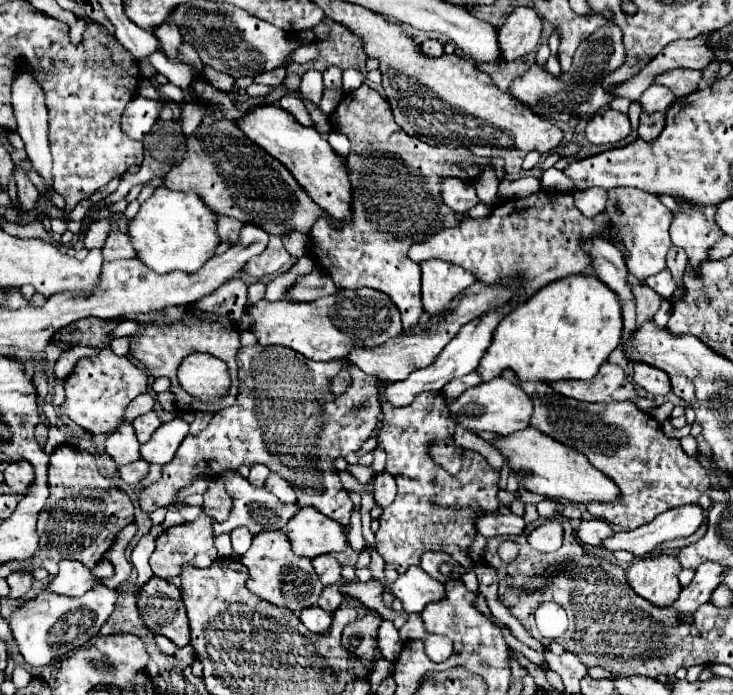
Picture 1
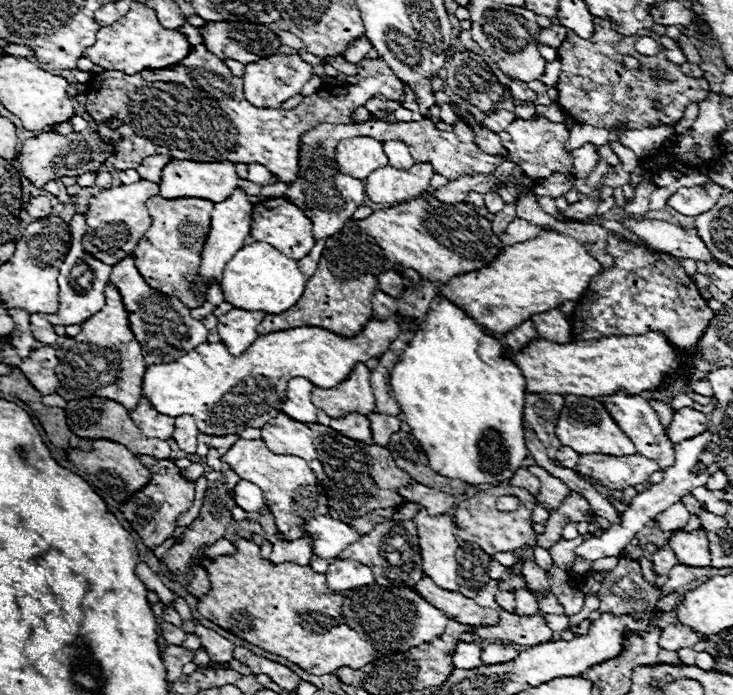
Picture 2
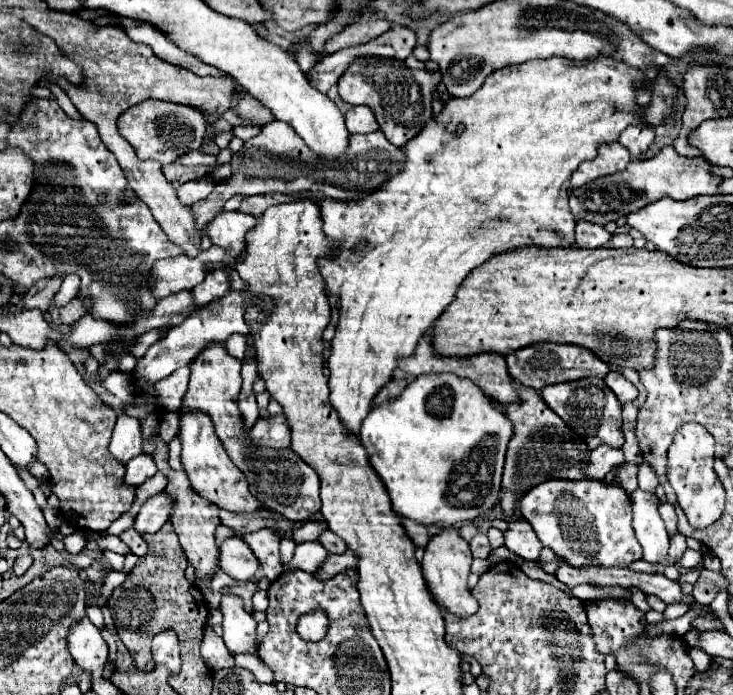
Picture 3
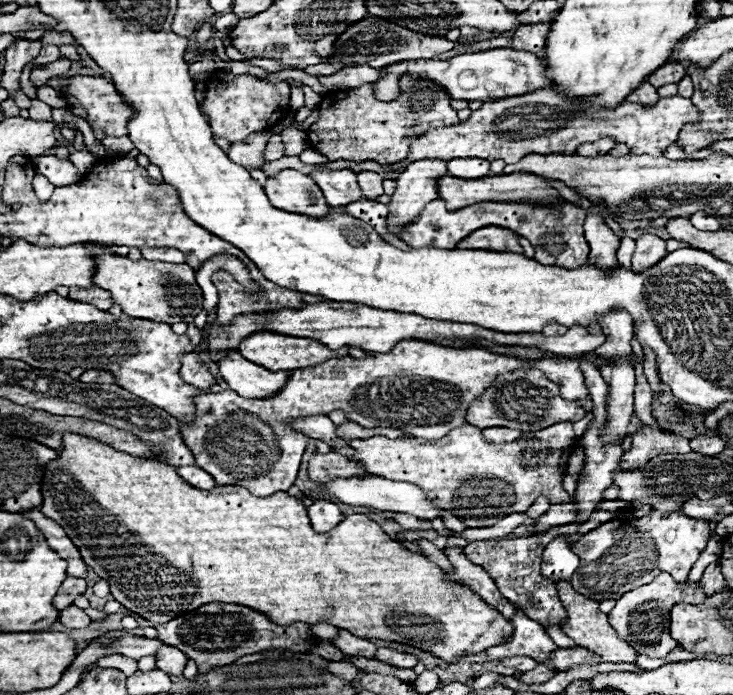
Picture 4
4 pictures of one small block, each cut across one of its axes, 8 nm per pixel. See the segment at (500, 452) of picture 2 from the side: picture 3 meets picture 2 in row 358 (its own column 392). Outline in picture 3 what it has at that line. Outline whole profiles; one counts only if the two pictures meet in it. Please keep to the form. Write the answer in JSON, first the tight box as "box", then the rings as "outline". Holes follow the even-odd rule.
{"box":[360,374,512,528],"outline":[[[428,374],[428,376],[420,376],[416,380],[412,380],[400,396],[396,396],[394,400],[390,402],[384,402],[376,408],[372,408],[368,412],[368,416],[362,420],[362,426],[360,426],[360,442],[362,446],[366,448],[368,452],[368,462],[370,466],[374,468],[374,472],[380,476],[388,496],[390,496],[390,502],[392,502],[392,510],[398,514],[398,516],[404,516],[404,518],[410,518],[418,524],[436,524],[440,528],[452,528],[452,526],[460,526],[458,522],[470,522],[470,520],[476,520],[484,514],[488,514],[498,496],[500,496],[500,478],[502,478],[502,466],[504,466],[504,454],[506,454],[506,446],[508,442],[512,440],[512,424],[508,424],[506,416],[496,408],[496,402],[492,402],[488,396],[484,396],[480,392],[478,386],[474,386],[472,382],[468,380],[460,380],[460,378],[454,378],[454,374]]]}

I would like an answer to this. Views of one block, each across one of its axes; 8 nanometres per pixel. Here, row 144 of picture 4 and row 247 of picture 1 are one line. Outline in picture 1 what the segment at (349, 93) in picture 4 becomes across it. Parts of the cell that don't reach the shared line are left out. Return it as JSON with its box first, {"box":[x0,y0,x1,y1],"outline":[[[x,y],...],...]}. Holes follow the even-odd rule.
{"box":[312,84,484,328],"outline":[[[366,84],[354,92],[348,92],[338,108],[332,112],[332,126],[336,132],[346,134],[352,142],[350,154],[346,156],[350,178],[354,186],[354,202],[352,202],[352,222],[344,224],[342,230],[334,230],[326,218],[320,218],[312,232],[312,256],[316,264],[326,270],[338,288],[374,288],[392,298],[402,314],[404,328],[412,328],[418,324],[418,318],[424,314],[424,306],[420,302],[420,266],[408,258],[408,248],[420,242],[420,234],[424,238],[436,234],[442,228],[456,226],[456,216],[442,216],[442,198],[440,184],[444,178],[454,176],[466,182],[472,182],[484,166],[472,164],[472,154],[468,150],[444,150],[434,148],[430,144],[420,142],[418,138],[408,136],[400,126],[396,126],[392,118],[392,110],[386,98],[382,98],[376,90]]]}

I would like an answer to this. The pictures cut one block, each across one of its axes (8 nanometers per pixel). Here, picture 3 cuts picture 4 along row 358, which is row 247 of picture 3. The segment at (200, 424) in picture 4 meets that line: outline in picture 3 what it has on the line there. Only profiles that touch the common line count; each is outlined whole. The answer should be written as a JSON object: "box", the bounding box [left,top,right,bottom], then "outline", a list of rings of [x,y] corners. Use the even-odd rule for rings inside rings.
{"box":[238,56,676,432],"outline":[[[598,56],[596,60],[588,60],[588,62],[580,62],[580,66],[564,60],[564,58],[548,58],[548,60],[528,60],[522,64],[514,64],[514,66],[506,66],[500,68],[496,72],[492,72],[484,86],[480,90],[476,90],[470,98],[452,98],[444,104],[442,112],[438,116],[434,116],[424,130],[420,130],[420,134],[416,134],[416,138],[408,140],[408,144],[404,144],[404,168],[398,170],[396,176],[392,176],[388,182],[380,184],[370,196],[362,198],[362,200],[336,200],[336,198],[328,198],[324,194],[316,194],[316,192],[300,192],[300,194],[262,194],[262,196],[248,196],[242,200],[238,212],[244,214],[252,214],[254,218],[260,218],[264,214],[264,210],[268,206],[280,204],[280,202],[296,202],[296,200],[304,200],[310,198],[312,202],[316,202],[320,206],[320,216],[324,222],[324,234],[328,236],[328,240],[334,244],[332,246],[332,254],[334,258],[318,258],[318,266],[320,266],[320,274],[324,276],[324,282],[328,286],[328,292],[340,298],[340,320],[338,320],[338,328],[336,328],[336,336],[332,340],[332,356],[328,360],[328,368],[330,368],[330,402],[334,406],[334,410],[340,414],[340,420],[344,422],[344,426],[348,426],[348,430],[358,432],[360,430],[360,422],[366,418],[366,414],[370,412],[370,404],[372,398],[376,396],[376,392],[390,382],[392,378],[392,370],[396,368],[400,358],[406,358],[414,352],[418,340],[432,328],[432,324],[436,322],[436,318],[448,308],[448,304],[454,300],[458,286],[462,284],[462,280],[480,264],[484,264],[488,258],[496,256],[496,254],[504,254],[508,250],[516,250],[522,246],[540,246],[540,248],[572,248],[574,242],[574,218],[568,210],[569,198],[567,194],[567,186],[569,184],[572,172],[584,162],[584,160],[592,160],[596,156],[596,146],[600,142],[614,142],[620,132],[630,126],[630,124],[640,124],[640,126],[658,126],[672,110],[674,100],[676,100],[676,88],[664,78],[662,70],[658,70],[656,82],[652,84],[652,100],[648,108],[638,108],[636,106],[636,90],[640,90],[640,84],[636,84],[642,78],[642,74],[638,70],[632,70],[630,66],[624,66],[620,62],[612,62],[612,58],[604,58]],[[644,110],[644,112],[642,112]],[[366,240],[364,248],[358,248],[358,242]]]}

